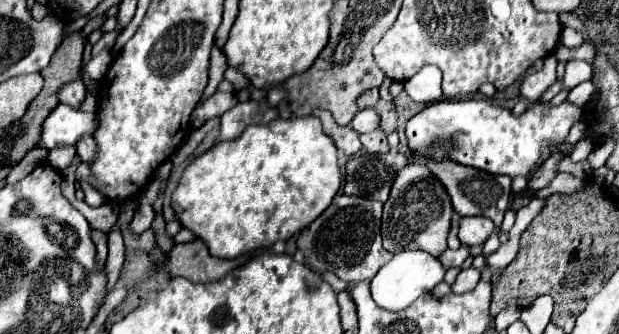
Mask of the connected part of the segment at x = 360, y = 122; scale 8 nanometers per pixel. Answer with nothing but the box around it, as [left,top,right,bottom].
[351,109,379,133]

